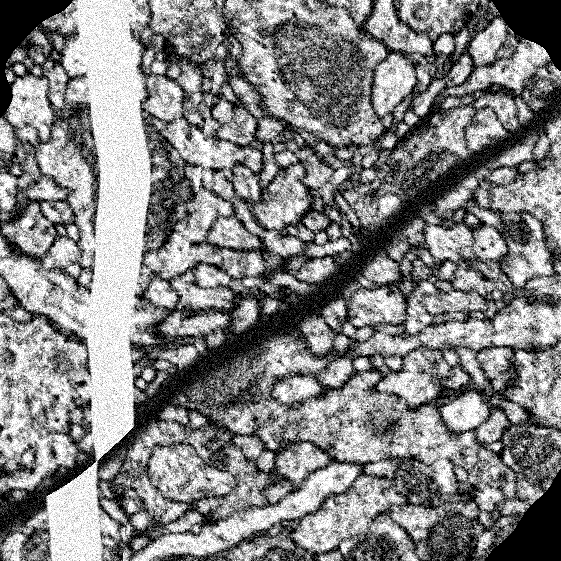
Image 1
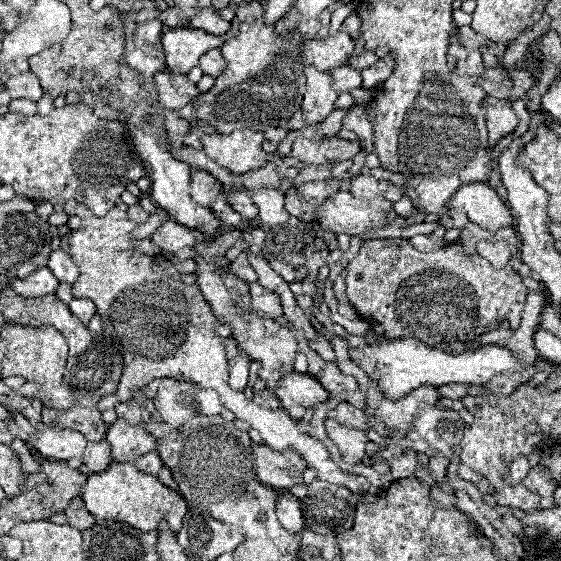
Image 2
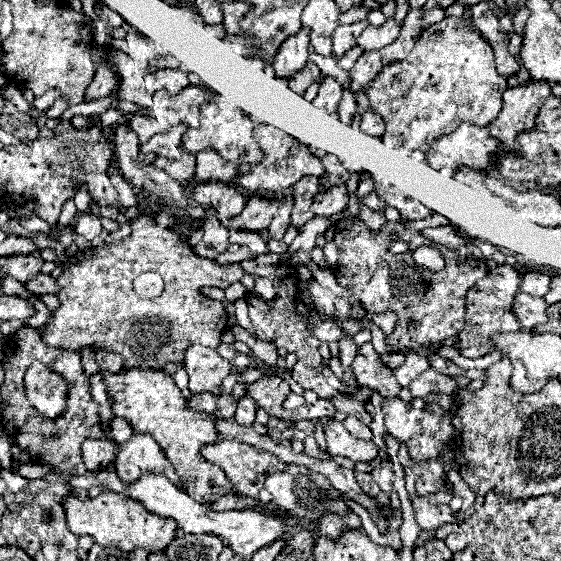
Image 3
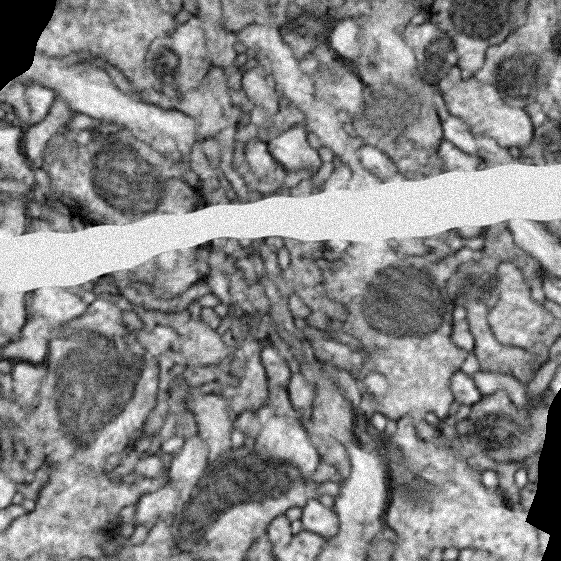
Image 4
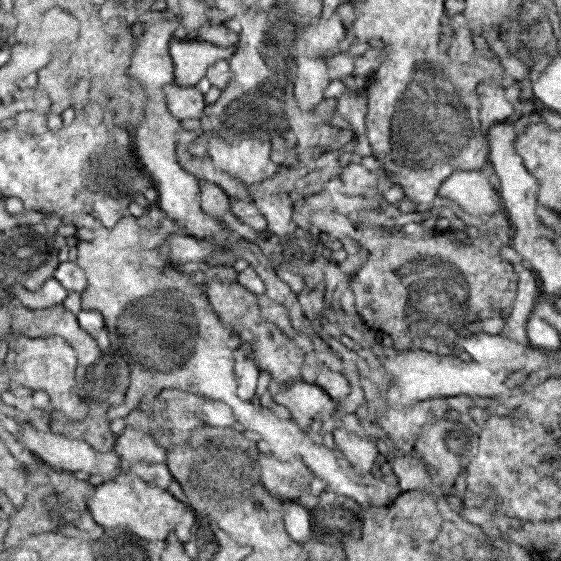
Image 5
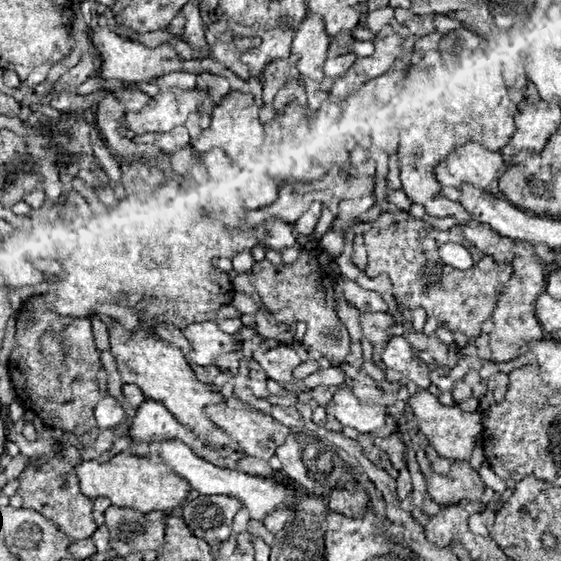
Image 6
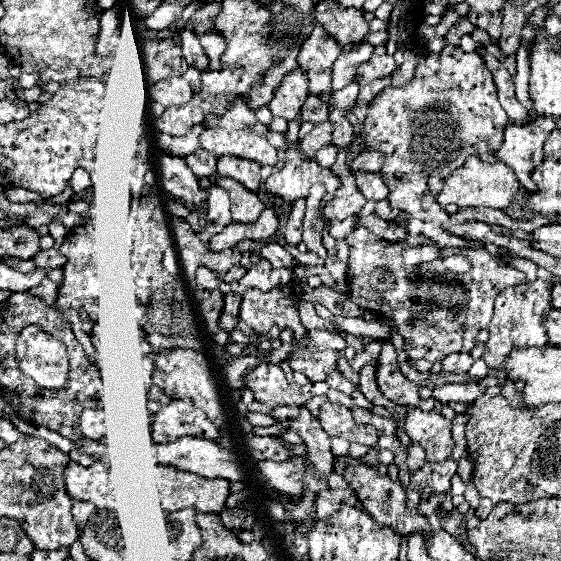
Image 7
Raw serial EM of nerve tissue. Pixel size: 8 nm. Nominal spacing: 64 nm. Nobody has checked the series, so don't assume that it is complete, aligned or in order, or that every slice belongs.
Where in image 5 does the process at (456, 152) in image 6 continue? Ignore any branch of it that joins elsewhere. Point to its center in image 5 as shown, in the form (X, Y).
(474, 191)

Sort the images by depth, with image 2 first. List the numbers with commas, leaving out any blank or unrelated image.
2, 5, 4, 1, 7, 3, 6

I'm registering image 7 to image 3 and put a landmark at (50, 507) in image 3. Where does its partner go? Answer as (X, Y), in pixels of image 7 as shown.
(45, 472)

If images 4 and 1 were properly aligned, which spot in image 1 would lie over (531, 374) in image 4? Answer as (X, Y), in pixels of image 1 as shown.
(116, 492)

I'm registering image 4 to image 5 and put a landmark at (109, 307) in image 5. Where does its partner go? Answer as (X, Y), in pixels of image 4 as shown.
(439, 342)

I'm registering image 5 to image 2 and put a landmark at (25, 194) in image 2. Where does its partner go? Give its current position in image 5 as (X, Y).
(33, 206)

